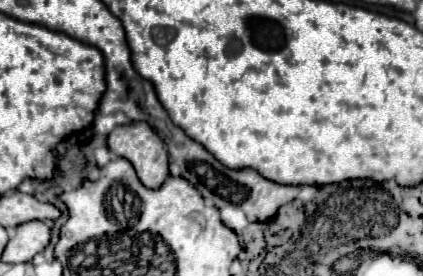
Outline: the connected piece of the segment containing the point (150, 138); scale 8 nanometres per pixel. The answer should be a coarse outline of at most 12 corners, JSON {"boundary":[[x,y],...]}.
{"boundary":[[146,122],[114,128],[108,148],[146,188],[170,176],[166,144]]}

